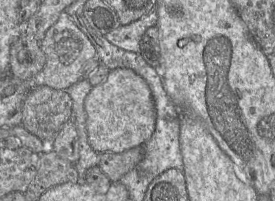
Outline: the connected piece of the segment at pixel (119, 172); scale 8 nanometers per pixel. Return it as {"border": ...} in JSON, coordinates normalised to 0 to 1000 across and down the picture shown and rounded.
{"border":[[[505,721],[436,761],[364,761],[356,826],[404,905],[429,905],[524,786],[524,736]]]}

